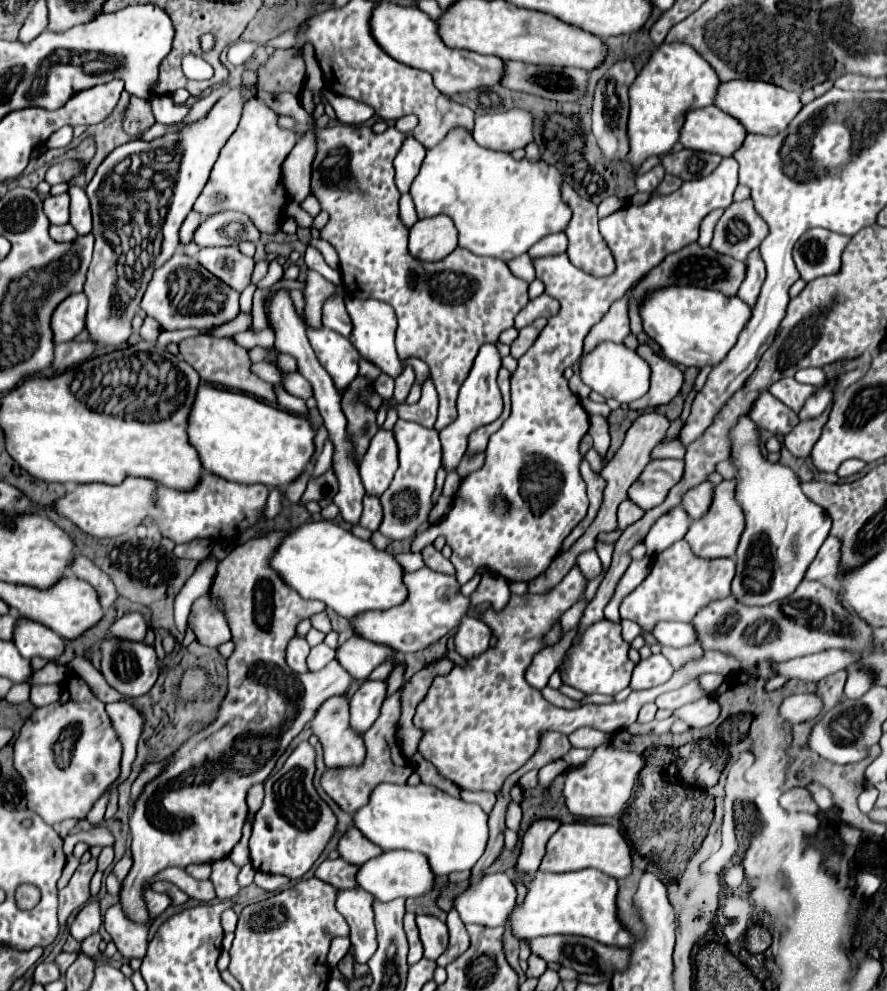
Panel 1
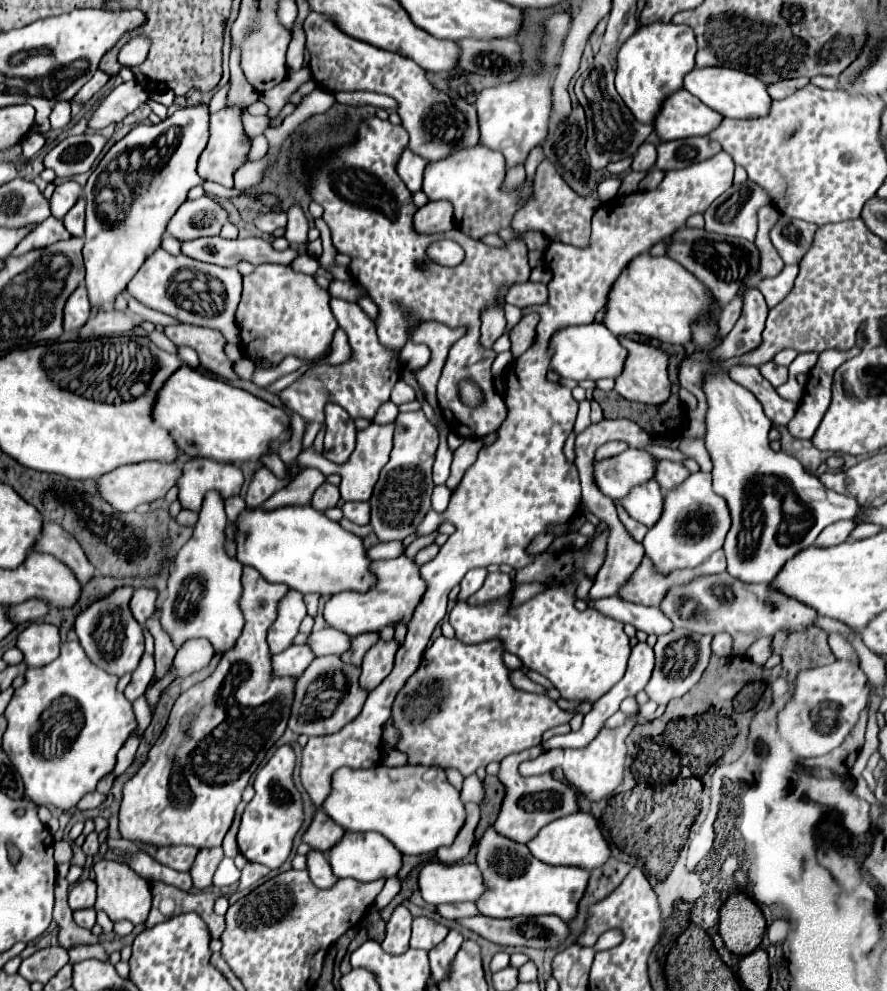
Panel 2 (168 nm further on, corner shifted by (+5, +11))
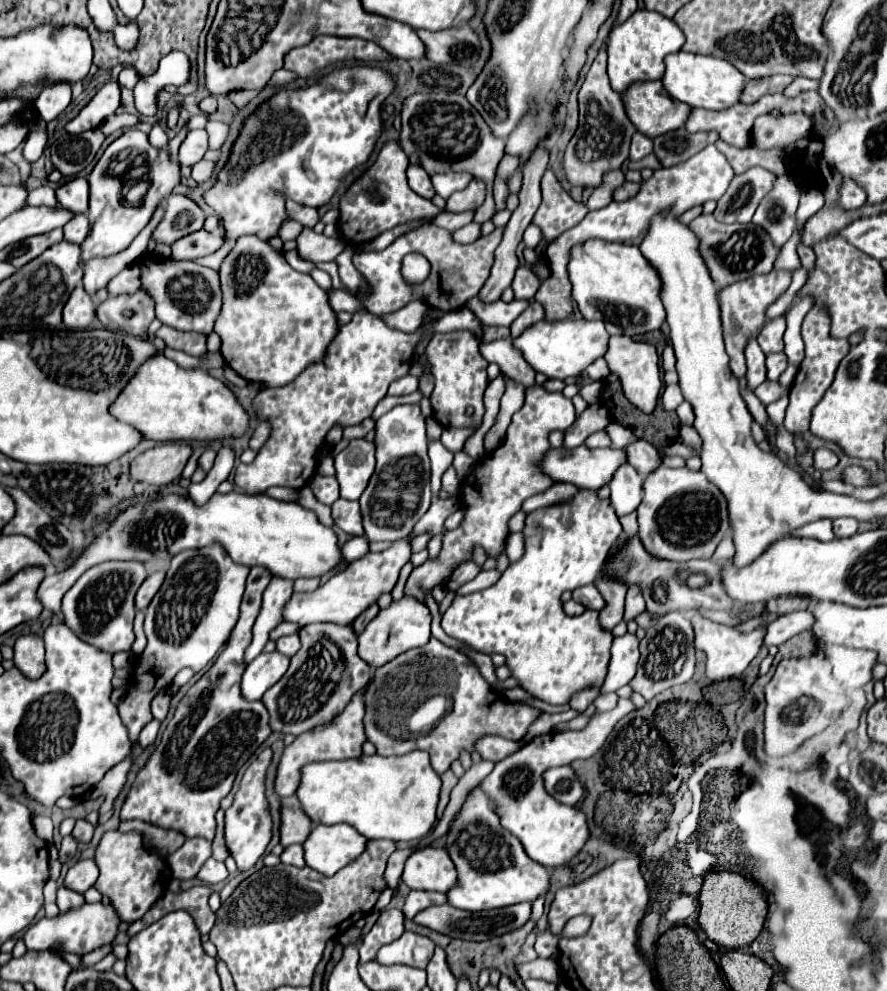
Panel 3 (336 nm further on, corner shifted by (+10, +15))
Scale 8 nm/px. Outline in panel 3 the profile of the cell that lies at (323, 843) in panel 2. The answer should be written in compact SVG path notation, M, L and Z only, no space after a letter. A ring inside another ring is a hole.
M288 797L282 799L282 827L280 827L280 835L282 835L282 845L294 845L294 843L304 843L308 839L308 835L312 833L312 819L302 811L302 805L298 801L298 797Z

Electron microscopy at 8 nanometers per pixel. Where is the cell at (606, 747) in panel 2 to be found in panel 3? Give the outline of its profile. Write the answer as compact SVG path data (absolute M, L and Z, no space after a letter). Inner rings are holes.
M620 699L616 709L596 713L588 727L582 731L558 731L536 737L510 759L506 757L504 761L496 763L494 771L482 781L480 787L488 793L490 801L494 803L502 825L520 839L530 859L538 861L540 865L546 865L548 869L566 865L582 851L590 837L586 815L576 807L554 803L554 799L548 797L548 793L544 791L542 773L548 767L570 765L576 759L594 757L612 735L614 725L634 709L636 705L630 699Z

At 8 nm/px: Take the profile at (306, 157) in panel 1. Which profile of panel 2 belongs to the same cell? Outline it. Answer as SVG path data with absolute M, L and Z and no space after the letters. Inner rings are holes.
M299 205L291 207L291 209L287 211L287 217L289 217L289 223L287 223L287 229L285 229L285 237L287 237L287 241L291 243L291 247L307 245L307 243L309 243L309 239L307 239L309 221L305 219L301 207L299 207Z

